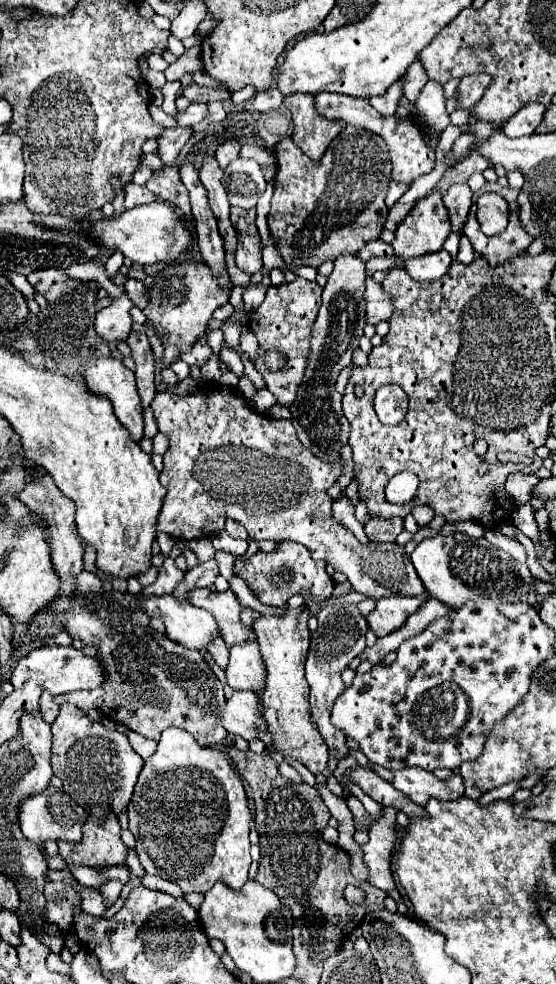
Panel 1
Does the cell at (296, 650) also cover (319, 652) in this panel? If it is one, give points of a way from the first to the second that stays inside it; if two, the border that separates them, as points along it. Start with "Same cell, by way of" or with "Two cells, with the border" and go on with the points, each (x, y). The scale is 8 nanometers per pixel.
Two cells, with the border (311, 633), (310, 647), (305, 665), (305, 677), (310, 685), (313, 717), (320, 732)

